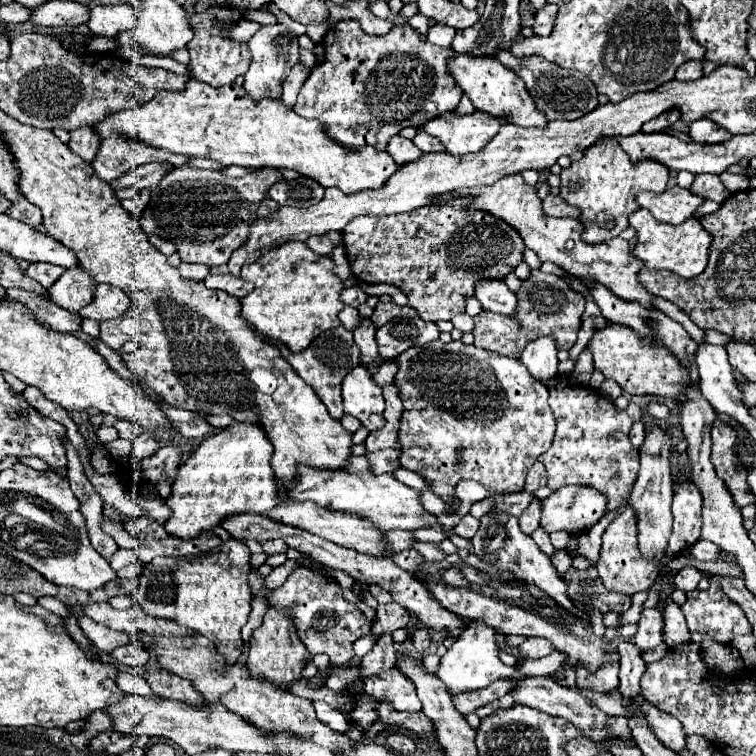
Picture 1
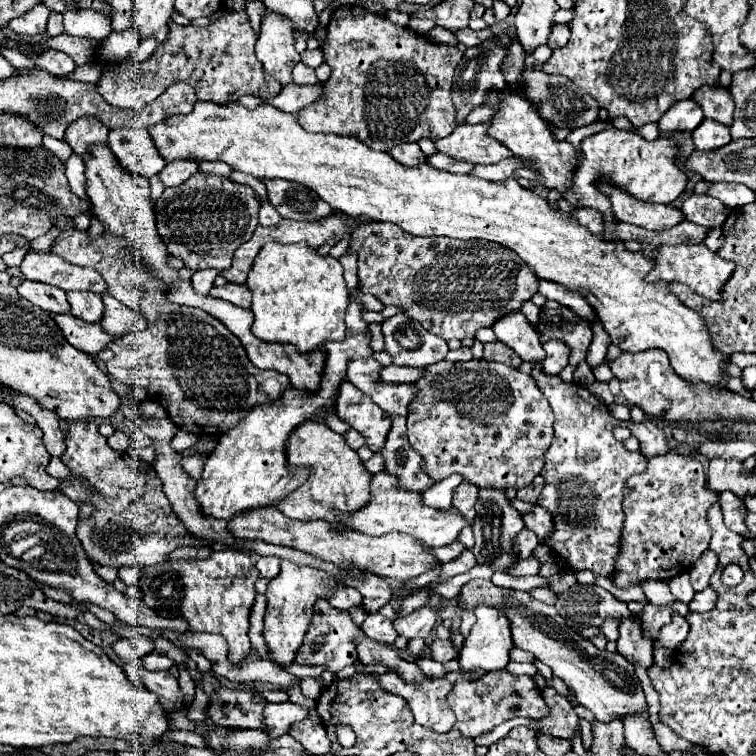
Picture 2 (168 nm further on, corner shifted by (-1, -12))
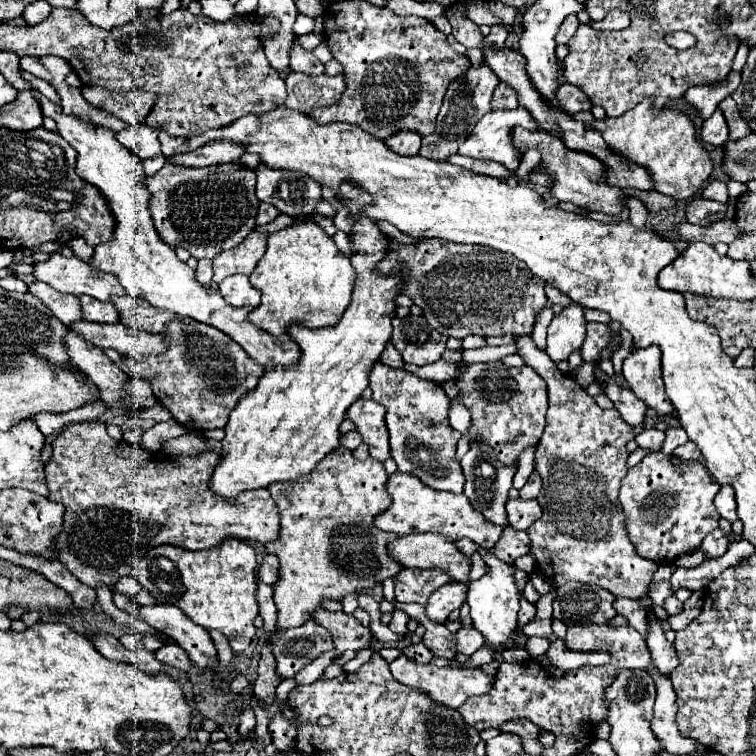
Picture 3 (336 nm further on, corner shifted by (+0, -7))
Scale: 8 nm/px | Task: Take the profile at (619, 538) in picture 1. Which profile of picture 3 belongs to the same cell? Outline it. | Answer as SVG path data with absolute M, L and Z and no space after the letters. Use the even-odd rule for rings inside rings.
M648 453L628 471L620 487L620 503L626 515L628 537L640 557L664 563L680 553L696 551L702 539L718 527L714 497L720 485L700 461L682 461L666 453Z

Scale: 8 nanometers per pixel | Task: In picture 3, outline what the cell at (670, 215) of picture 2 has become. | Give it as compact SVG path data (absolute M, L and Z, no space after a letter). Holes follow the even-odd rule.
M514 131L514 143L518 143L518 147L526 143L528 147L536 147L542 153L540 167L546 167L546 171L554 175L554 187L550 187L550 191L558 201L570 201L576 207L602 211L606 215L618 215L622 211L624 203L618 201L620 191L616 187L606 187L606 183L602 183L602 163L598 163L598 159L570 151L562 141L550 139L546 131Z

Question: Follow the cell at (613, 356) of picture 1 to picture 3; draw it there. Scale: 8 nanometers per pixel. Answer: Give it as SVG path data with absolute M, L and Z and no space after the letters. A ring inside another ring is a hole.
M658 347L636 349L630 357L624 359L624 379L628 387L648 407L656 409L660 415L670 415L674 413L674 407L666 395L660 369Z

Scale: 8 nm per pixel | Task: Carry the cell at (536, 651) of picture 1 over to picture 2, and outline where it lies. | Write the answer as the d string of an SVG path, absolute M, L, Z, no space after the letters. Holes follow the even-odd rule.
M507 670L491 672L491 676L483 676L475 682L457 680L447 694L447 702L455 712L455 726L463 736L475 738L487 730L492 730L497 724L509 720L511 716L529 716L543 718L547 714L547 704L541 698L541 692L535 688L531 676L513 676Z

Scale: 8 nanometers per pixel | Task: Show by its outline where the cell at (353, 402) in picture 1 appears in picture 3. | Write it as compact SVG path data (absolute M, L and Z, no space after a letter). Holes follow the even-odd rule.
M358 399L350 405L346 417L356 423L358 433L362 435L364 443L370 447L370 455L378 461L390 459L390 445L388 445L388 431L384 423L386 409L376 401Z

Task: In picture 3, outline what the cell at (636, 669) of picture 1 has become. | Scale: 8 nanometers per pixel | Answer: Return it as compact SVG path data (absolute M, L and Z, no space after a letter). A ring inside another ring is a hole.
M616 597L614 607L616 607L616 611L620 615L624 615L628 619L630 627L634 627L638 633L646 635L646 631L648 631L648 611L646 611L646 607L644 607L642 601Z

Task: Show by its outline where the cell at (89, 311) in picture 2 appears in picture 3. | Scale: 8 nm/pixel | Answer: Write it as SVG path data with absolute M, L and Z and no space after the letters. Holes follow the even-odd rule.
M86 295L80 297L84 319L94 323L118 323L120 315L112 303L102 303L98 299L90 299Z

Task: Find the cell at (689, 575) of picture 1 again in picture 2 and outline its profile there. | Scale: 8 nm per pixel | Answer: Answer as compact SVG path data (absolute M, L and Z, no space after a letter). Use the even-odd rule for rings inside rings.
M711 550L703 552L703 556L689 570L691 586L693 586L695 592L701 592L703 588L709 586L709 578L715 572L715 568L717 568L717 556Z

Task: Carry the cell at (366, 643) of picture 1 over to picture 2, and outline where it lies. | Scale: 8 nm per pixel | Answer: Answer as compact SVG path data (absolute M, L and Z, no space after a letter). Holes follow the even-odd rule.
M377 612L377 614L367 614L367 618L365 618L365 622L361 624L361 628L363 628L363 632L365 632L369 638L373 638L373 640L377 640L377 642L383 642L383 644L387 644L387 646L393 646L395 638L397 638L397 632L395 632L395 628L393 628L393 622L387 620L385 616L381 616L379 612Z

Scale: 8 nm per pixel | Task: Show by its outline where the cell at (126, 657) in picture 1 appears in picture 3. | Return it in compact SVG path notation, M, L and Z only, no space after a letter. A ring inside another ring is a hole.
M174 643L164 645L164 647L158 649L154 655L156 655L156 659L158 659L160 663L170 665L170 667L176 667L176 669L180 669L180 671L190 671L190 669L192 669L192 663L190 663L186 651L184 651L182 647L174 645Z

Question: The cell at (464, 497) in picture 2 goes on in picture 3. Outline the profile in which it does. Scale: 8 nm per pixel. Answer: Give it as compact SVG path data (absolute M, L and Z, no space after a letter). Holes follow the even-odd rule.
M376 363L368 375L372 399L386 407L386 427L390 431L390 453L398 465L398 471L420 477L428 487L438 491L462 493L464 475L456 461L456 443L462 433L448 425L450 401L440 383L422 379L406 369L394 369Z

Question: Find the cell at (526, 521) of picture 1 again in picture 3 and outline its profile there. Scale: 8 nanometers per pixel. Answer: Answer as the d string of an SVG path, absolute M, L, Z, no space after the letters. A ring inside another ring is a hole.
M506 527L492 553L504 563L514 563L518 557L530 553L530 537L526 531L514 531L512 527Z

